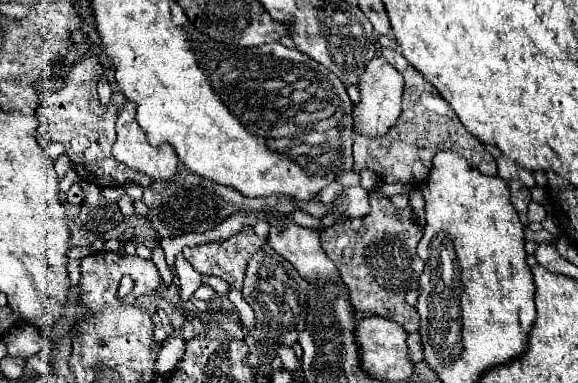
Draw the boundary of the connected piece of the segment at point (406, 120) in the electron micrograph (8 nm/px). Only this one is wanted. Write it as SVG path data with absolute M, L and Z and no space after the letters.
M380 37L382 45L382 57L402 73L404 77L404 95L402 95L402 113L398 121L390 127L390 131L378 139L368 139L362 135L354 135L352 155L354 165L352 171L360 173L362 169L374 171L380 181L384 183L402 183L408 187L420 187L430 169L432 169L432 155L438 151L454 151L462 157L466 157L472 165L478 169L484 169L486 175L496 175L496 161L494 157L484 149L484 145L474 137L468 135L452 107L442 99L442 95L428 83L400 53L398 43L392 37Z

